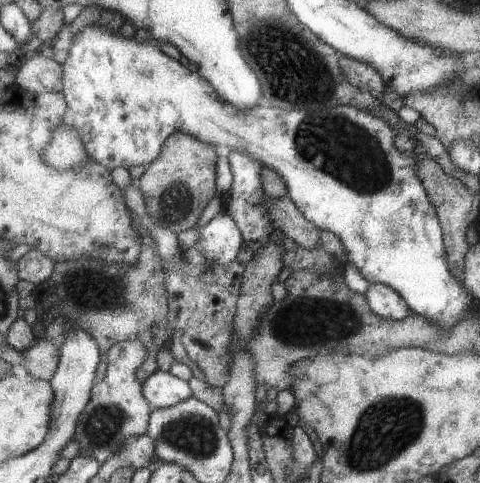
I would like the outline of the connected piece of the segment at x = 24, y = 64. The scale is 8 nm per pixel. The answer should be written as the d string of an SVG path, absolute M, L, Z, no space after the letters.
M40 53L28 55L19 60L17 84L35 94L64 91L62 64L46 58Z

